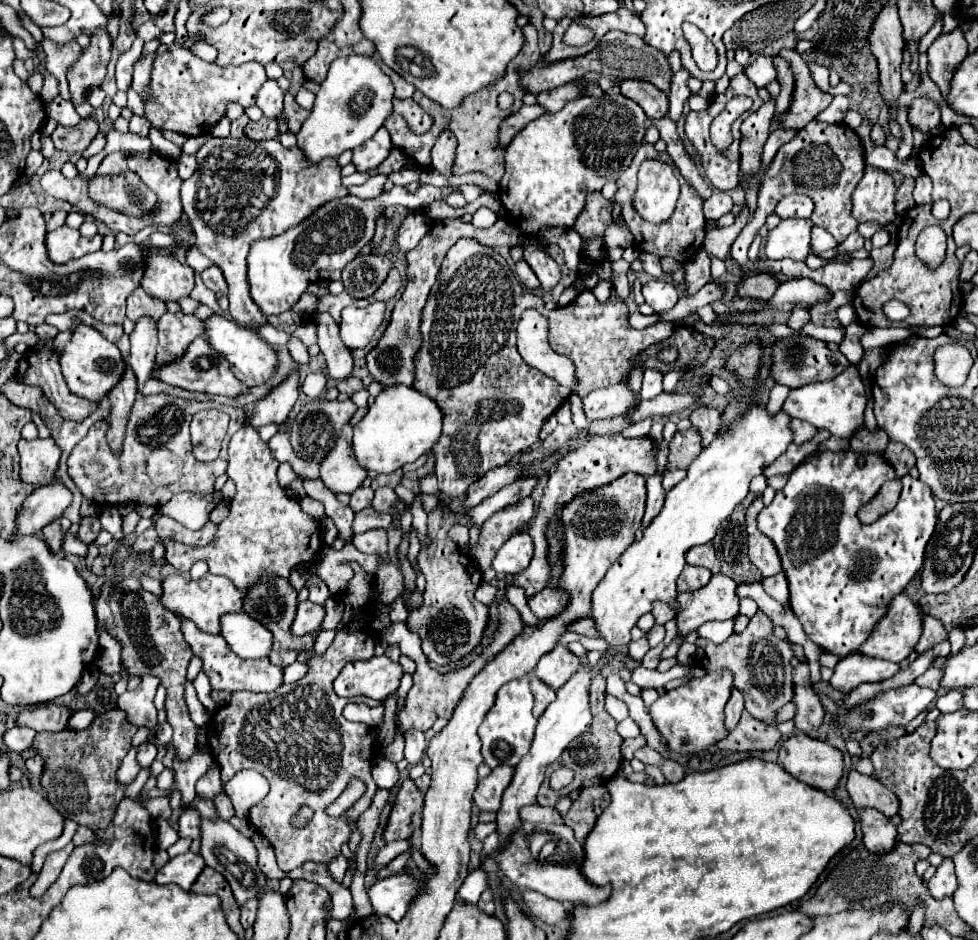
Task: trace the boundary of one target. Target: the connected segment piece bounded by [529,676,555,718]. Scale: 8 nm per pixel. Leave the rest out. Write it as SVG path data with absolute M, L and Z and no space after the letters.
M531 676L529 678L531 682L531 692L533 692L533 696L535 696L535 706L533 706L533 716L535 718L539 718L543 712L545 712L545 708L555 700L555 690L551 690L543 680L539 680L537 676Z

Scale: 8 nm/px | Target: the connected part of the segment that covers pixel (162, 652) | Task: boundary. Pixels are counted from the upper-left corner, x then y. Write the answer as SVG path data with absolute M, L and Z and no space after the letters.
M123 578L119 582L111 582L107 586L103 586L103 594L101 598L97 598L95 602L95 612L97 612L97 620L99 626L105 628L113 638L117 638L123 646L121 650L121 660L123 666L129 674L151 674L157 676L161 680L161 684L167 690L167 702L165 702L165 710L167 710L167 722L173 728L173 746L175 746L175 754L173 758L177 760L189 760L195 752L195 732L197 726L191 722L185 700L183 700L183 684L185 684L185 668L189 658L193 656L189 644L183 640L181 634L181 624L179 620L173 616L173 612L169 612L161 600L157 596L153 596L151 592L143 590L141 582L137 578Z

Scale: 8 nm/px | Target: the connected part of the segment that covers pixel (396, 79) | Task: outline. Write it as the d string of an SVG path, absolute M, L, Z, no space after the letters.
M379 62L379 64L381 64L381 70L393 80L393 86L395 86L395 98L401 98L401 100L411 98L413 92L415 92L415 88L413 88L409 82L405 82L397 72L393 72L389 66L385 66L383 62Z

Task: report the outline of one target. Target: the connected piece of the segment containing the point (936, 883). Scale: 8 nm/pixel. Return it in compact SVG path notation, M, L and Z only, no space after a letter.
M945 858L943 864L937 868L935 876L927 882L929 894L933 894L935 900L943 900L945 896L953 896L957 890L957 876L955 876L955 866L951 858Z

